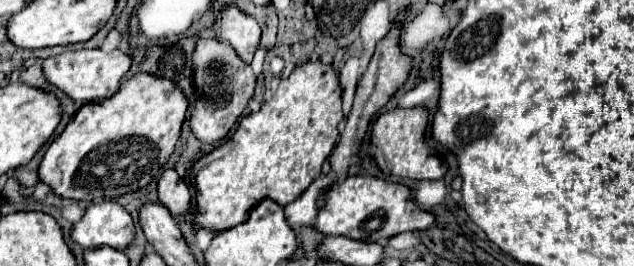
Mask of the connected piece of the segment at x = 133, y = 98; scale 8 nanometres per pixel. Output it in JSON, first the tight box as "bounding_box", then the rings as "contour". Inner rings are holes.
{"bounding_box":[39,74,189,202],"contour":[[[135,74],[129,80],[123,80],[119,92],[111,98],[81,106],[63,134],[47,148],[39,166],[39,180],[49,184],[53,192],[63,198],[87,202],[95,198],[119,198],[127,192],[145,188],[169,162],[175,144],[181,138],[181,126],[185,122],[187,108],[189,100],[173,80],[153,74]]]}

